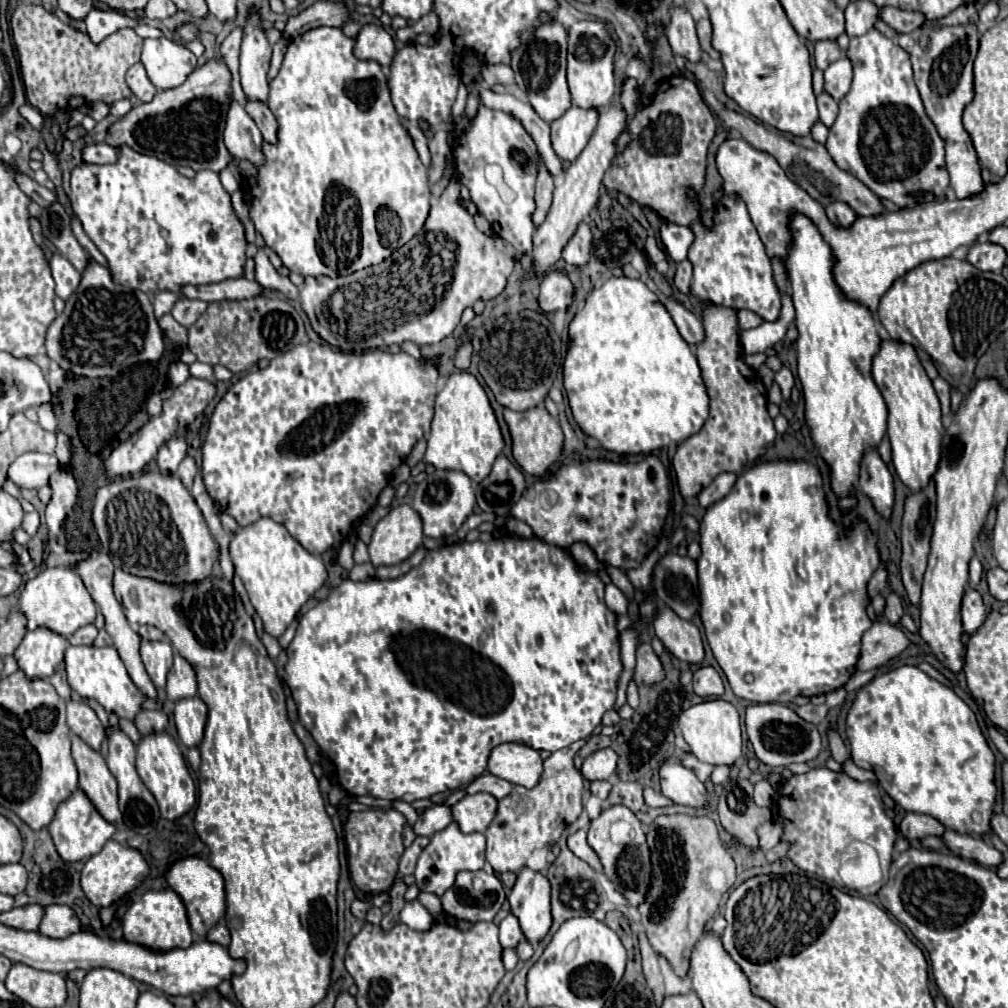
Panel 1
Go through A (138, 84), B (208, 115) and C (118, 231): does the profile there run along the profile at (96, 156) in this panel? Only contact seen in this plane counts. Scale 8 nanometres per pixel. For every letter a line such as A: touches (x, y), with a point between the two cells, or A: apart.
A: apart
B: touches (111, 145)
C: touches (107, 163)

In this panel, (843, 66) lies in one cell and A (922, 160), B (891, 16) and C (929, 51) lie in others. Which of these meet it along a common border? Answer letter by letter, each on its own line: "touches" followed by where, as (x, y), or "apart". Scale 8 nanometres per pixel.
A: touches (853, 76)
B: apart
C: apart

